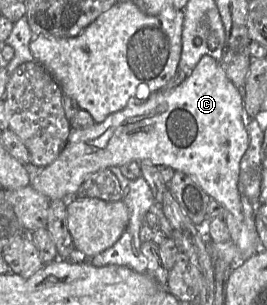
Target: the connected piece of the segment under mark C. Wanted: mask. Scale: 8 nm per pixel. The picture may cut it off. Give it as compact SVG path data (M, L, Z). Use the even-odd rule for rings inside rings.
M204 55L192 73L170 92L152 93L140 104L130 105L107 116L101 123L82 130L71 130L68 141L60 155L43 168L30 185L50 200L68 201L74 197L81 184L91 174L111 166L128 162L149 160L155 166L166 165L193 178L201 188L224 208L224 221L230 237L239 249L251 246L250 234L241 210L238 180L240 162L249 146L249 134L243 124L243 97L241 91L227 77L221 63L210 55Z

